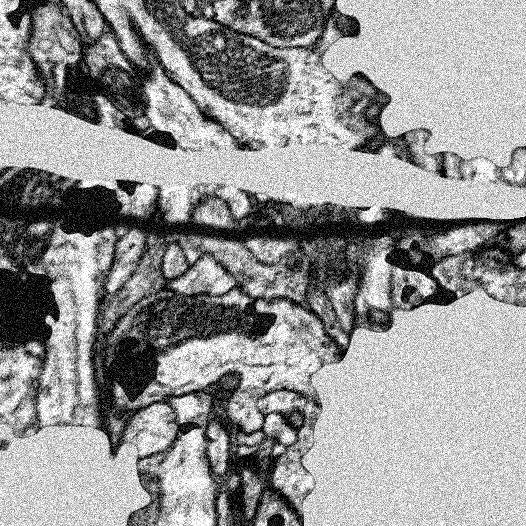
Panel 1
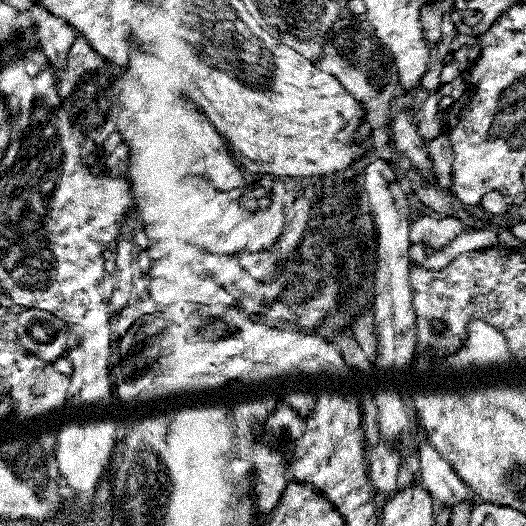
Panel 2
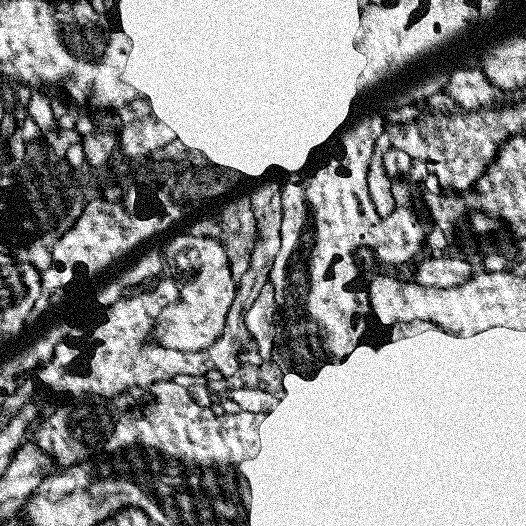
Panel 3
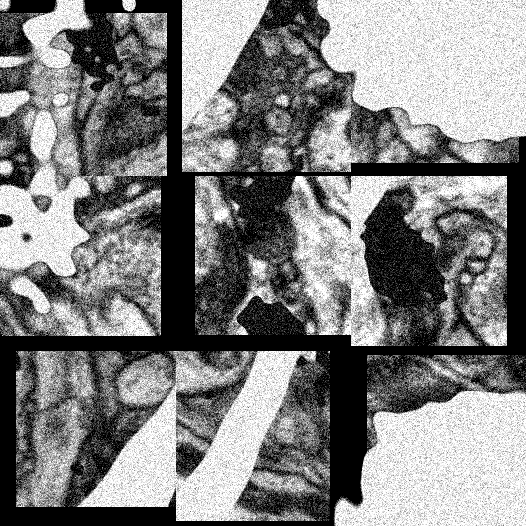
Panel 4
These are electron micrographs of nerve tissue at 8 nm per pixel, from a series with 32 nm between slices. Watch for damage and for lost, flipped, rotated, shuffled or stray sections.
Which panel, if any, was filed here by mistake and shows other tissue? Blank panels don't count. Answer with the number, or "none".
none

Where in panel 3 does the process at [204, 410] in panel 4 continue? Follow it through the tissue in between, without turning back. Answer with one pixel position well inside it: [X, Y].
[237, 224]

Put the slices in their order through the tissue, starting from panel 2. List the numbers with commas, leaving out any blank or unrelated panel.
2, 1, 3, 4

